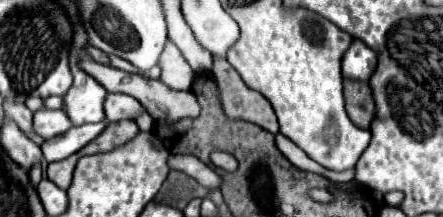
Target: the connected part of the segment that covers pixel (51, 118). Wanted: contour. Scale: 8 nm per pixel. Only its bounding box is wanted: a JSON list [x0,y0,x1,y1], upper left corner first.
[33,110,71,140]

